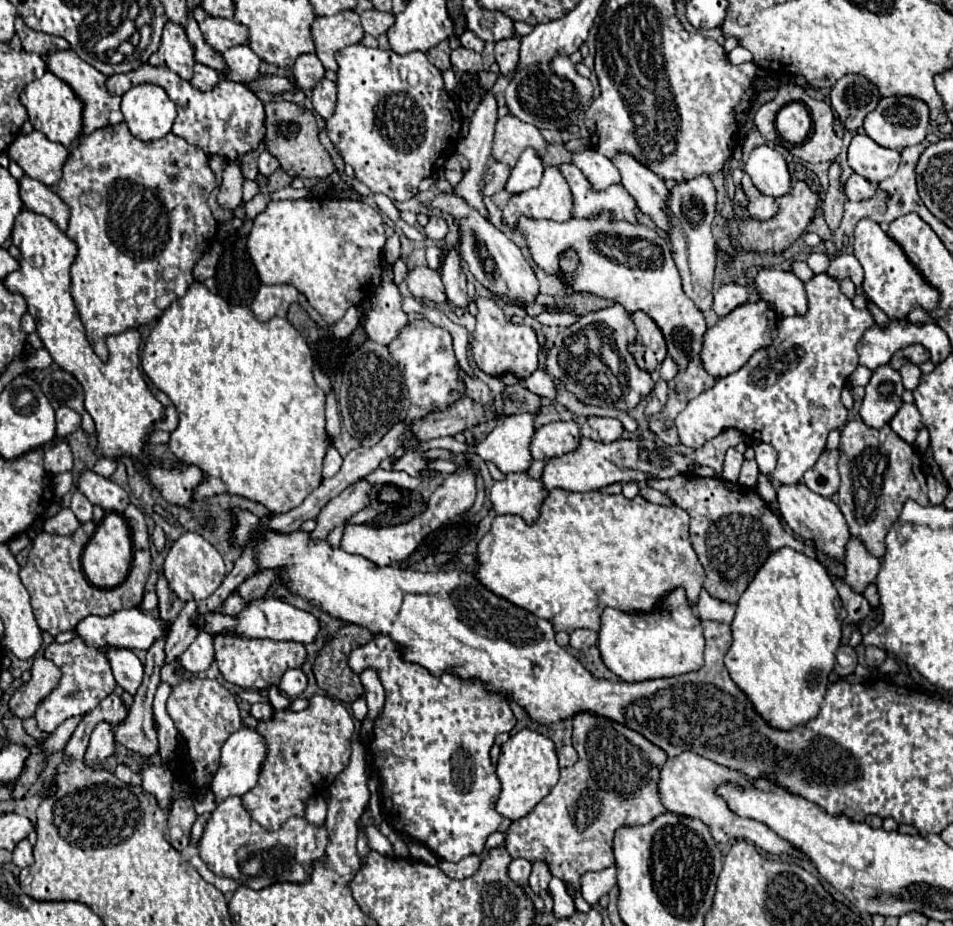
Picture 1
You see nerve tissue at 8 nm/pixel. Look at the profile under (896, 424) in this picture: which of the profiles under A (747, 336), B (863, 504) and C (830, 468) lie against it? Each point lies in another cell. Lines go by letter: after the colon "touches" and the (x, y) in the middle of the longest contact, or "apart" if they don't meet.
A: apart
B: touches (898, 435)
C: apart

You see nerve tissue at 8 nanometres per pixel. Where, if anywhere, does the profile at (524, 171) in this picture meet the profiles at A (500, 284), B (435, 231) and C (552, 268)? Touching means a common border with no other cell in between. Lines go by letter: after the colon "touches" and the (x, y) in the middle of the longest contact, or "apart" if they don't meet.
A: apart
B: apart
C: apart

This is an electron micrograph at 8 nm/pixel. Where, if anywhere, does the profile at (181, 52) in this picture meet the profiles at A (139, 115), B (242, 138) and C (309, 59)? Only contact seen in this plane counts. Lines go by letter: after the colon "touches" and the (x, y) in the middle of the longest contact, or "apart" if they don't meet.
A: apart
B: touches (170, 70)
C: apart

